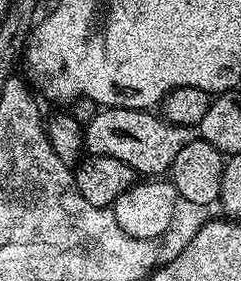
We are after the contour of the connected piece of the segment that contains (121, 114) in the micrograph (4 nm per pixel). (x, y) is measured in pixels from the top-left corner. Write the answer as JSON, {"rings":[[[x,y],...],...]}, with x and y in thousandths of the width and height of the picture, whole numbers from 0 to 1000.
{"rings":[[[456,377],[419,388],[349,448],[353,537],[369,552],[481,562],[539,591],[568,623],[622,633],[693,616],[734,562],[734,534],[772,520],[784,495],[776,459],[602,388]]]}

